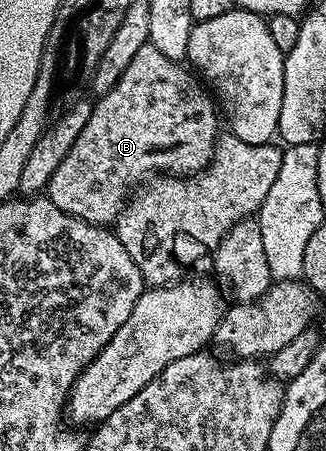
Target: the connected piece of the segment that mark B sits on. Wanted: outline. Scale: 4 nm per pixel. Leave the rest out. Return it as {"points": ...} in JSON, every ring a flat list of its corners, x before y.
{"points":[[147,42,131,58,131,63,114,87,93,103,93,112,91,117,87,117,87,125,83,125,83,133,75,137,75,145,71,145,63,161,56,166,55,173,51,173,47,197,59,205,63,213,88,223,109,225,118,218,117,206,125,199,125,179,140,171,153,171,156,167,162,167,165,173,185,175,202,172,209,165,219,133,219,111,210,92,198,82,194,72,189,69,184,71,181,66,178,60,163,57,155,45]]}

